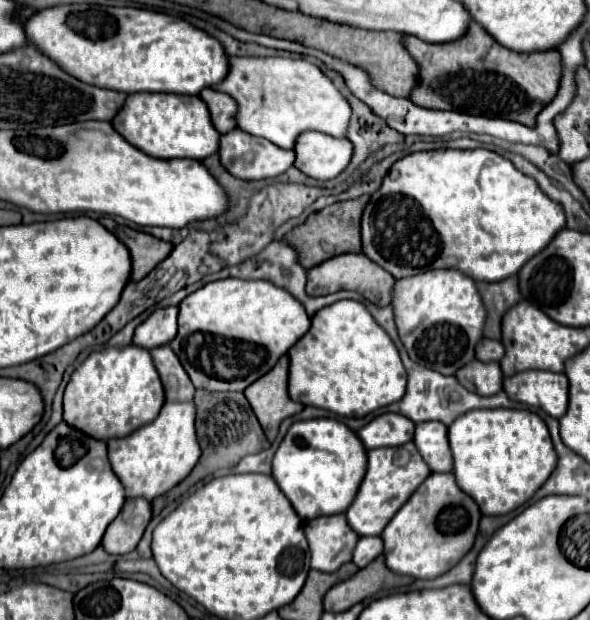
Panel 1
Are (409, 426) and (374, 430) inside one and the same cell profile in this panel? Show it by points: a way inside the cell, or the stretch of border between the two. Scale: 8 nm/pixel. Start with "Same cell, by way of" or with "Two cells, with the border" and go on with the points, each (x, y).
Same cell, by way of (387, 416)

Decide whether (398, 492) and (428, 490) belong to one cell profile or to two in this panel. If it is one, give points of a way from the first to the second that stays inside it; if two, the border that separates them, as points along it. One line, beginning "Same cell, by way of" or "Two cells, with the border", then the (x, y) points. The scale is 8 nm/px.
Two cells, with the border (381, 536), (387, 523), (391, 521), (395, 513), (399, 511), (407, 502), (407, 499), (411, 497), (419, 488), (419, 485), (432, 472)

